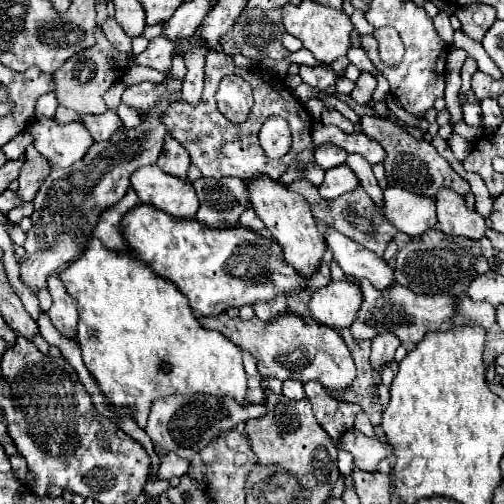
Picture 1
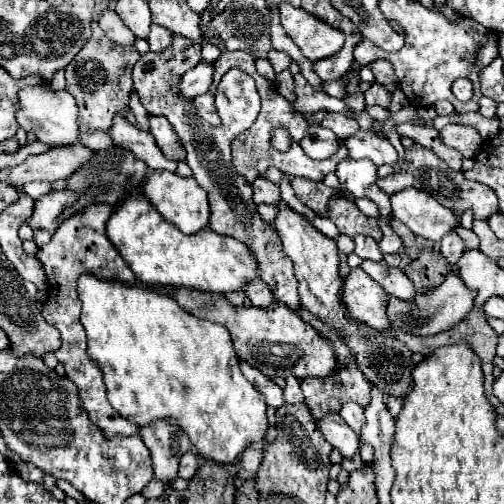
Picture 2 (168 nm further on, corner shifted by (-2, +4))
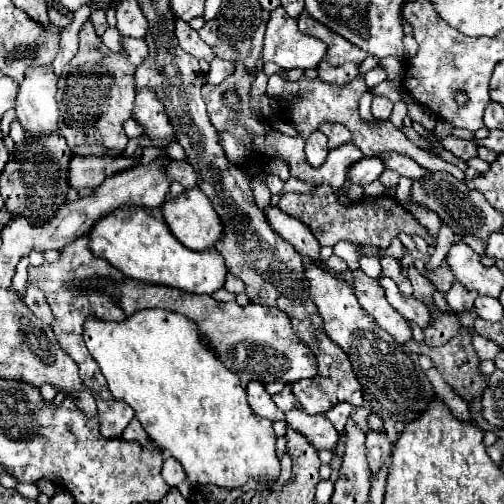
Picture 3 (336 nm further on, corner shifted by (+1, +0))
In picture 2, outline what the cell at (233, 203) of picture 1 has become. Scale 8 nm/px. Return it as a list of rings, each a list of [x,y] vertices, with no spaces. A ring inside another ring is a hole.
[[[257,178],[251,184],[251,188],[253,188],[253,202],[255,204],[261,204],[261,202],[265,202],[265,204],[277,204],[281,200],[279,186],[273,184],[273,182],[269,182],[267,178]]]

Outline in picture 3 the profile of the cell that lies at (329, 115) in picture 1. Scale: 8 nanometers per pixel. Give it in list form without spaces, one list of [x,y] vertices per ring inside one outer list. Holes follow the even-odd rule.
[[[322,124],[318,130],[322,134],[326,134],[328,148],[338,148],[338,146],[350,142],[350,132],[344,126],[338,126],[338,124]]]

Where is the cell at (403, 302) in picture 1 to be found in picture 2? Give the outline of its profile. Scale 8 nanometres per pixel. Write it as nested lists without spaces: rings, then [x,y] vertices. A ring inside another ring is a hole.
[[[447,274],[447,280],[439,288],[417,294],[415,302],[401,302],[395,296],[389,296],[387,318],[389,318],[389,324],[393,326],[393,330],[411,332],[417,336],[431,336],[431,334],[443,332],[443,330],[455,326],[457,322],[461,322],[471,312],[473,298],[475,298],[475,292],[467,290],[467,286],[463,286],[463,280],[457,274]]]

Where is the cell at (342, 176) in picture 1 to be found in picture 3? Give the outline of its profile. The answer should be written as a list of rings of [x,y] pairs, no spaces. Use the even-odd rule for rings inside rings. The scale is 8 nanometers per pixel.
[[[362,158],[360,162],[356,162],[348,170],[348,180],[364,186],[364,184],[370,184],[370,182],[378,180],[382,172],[384,172],[382,158]]]

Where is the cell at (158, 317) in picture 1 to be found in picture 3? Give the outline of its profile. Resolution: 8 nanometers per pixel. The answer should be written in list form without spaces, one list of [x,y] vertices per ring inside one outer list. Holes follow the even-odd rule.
[[[138,310],[124,322],[88,318],[84,340],[108,380],[112,396],[134,408],[136,418],[148,436],[182,464],[192,486],[220,486],[234,490],[244,486],[250,478],[258,482],[278,480],[280,460],[276,456],[276,434],[272,422],[250,410],[246,390],[240,386],[238,376],[224,368],[216,354],[202,342],[200,332],[188,318],[168,310]]]

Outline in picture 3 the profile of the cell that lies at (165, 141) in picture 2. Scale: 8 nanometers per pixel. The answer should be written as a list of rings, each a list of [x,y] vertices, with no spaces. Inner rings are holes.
[[[138,90],[134,100],[134,120],[144,128],[150,138],[170,138],[174,130],[164,114],[164,104],[156,98],[154,90]]]

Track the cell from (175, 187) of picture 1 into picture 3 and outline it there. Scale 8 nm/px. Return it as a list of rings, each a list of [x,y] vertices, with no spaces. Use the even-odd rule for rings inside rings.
[[[186,190],[182,192],[178,198],[170,198],[164,202],[162,206],[164,218],[172,230],[172,234],[190,250],[194,252],[202,252],[208,248],[214,248],[216,242],[222,240],[224,236],[224,224],[222,218],[216,214],[216,210],[212,208],[210,200],[204,196],[202,190]]]

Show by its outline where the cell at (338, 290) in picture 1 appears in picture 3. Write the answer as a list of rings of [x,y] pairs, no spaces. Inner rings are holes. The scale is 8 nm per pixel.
[[[362,270],[354,272],[354,294],[358,296],[360,306],[380,324],[388,334],[392,334],[400,344],[406,344],[412,338],[412,328],[386,300],[384,288],[378,280],[368,278]]]

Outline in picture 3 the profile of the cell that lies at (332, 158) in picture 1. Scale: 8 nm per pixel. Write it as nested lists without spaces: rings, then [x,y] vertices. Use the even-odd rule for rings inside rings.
[[[314,132],[310,134],[310,138],[306,140],[306,162],[314,168],[318,168],[324,160],[326,160],[326,154],[328,154],[328,146],[326,146],[326,136],[320,134],[320,132]]]

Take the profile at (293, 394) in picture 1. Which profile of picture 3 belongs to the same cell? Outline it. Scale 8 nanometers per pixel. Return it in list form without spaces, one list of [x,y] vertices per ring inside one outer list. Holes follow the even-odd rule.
[[[286,386],[282,392],[274,394],[272,398],[274,398],[276,406],[278,406],[282,412],[288,412],[288,410],[292,410],[292,408],[300,408],[300,404],[296,402],[296,396],[292,394],[292,390],[290,390],[288,386]]]

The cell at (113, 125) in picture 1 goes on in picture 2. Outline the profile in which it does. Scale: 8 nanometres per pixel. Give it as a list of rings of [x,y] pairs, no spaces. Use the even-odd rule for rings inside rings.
[[[115,114],[111,130],[107,130],[107,134],[111,136],[111,140],[117,146],[131,148],[131,152],[135,152],[137,158],[145,160],[151,170],[171,170],[171,172],[175,172],[177,162],[175,160],[167,160],[161,154],[161,150],[157,148],[155,140],[151,138],[151,132],[139,130],[123,114]]]

